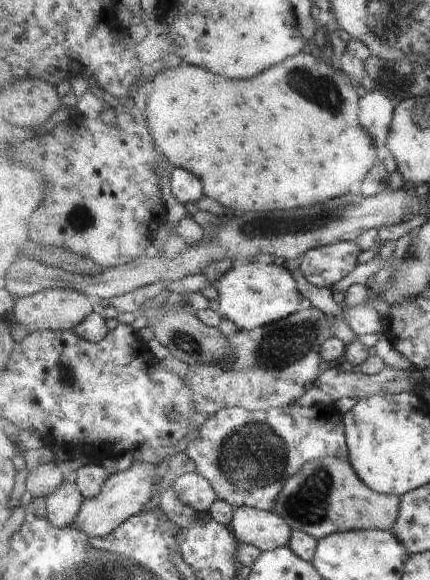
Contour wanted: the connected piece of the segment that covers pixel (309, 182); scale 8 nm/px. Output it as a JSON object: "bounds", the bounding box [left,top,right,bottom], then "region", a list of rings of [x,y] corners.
{"bounds":[145,49,379,214],"region":[[[313,49],[303,51],[299,55],[287,59],[285,63],[265,71],[257,79],[249,79],[249,81],[231,81],[231,79],[225,79],[223,75],[215,75],[208,68],[183,62],[179,66],[172,67],[159,74],[152,80],[151,89],[151,95],[145,102],[147,104],[148,124],[151,127],[156,148],[168,157],[173,167],[191,169],[193,173],[197,173],[199,179],[203,179],[203,183],[205,183],[207,195],[211,195],[211,199],[217,199],[223,205],[227,205],[227,209],[231,207],[231,209],[241,209],[241,211],[279,211],[275,214],[284,214],[290,210],[301,208],[311,209],[319,203],[324,204],[331,199],[345,197],[345,195],[351,193],[353,185],[359,183],[359,181],[364,181],[373,171],[373,167],[379,163],[379,149],[377,149],[376,140],[373,139],[372,135],[369,135],[369,131],[361,121],[362,88],[355,83],[345,70],[340,68],[339,64],[329,61]]]}

